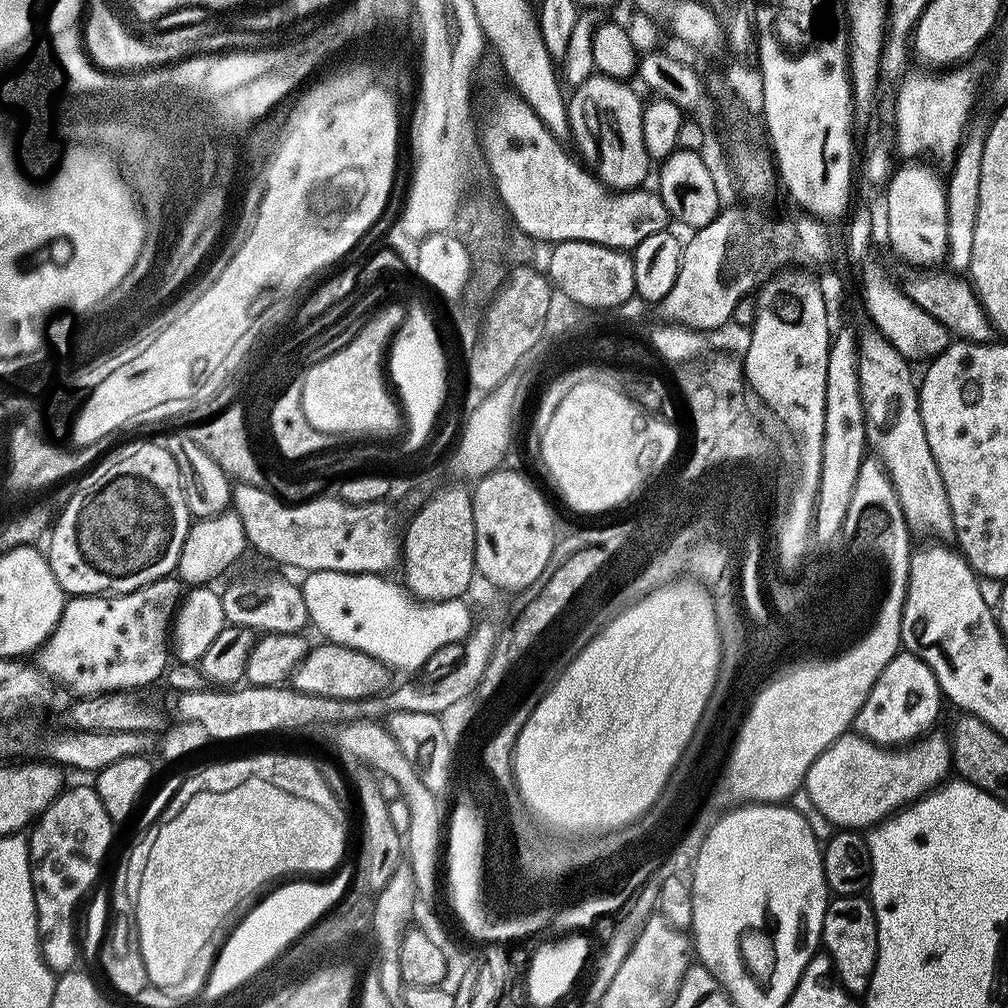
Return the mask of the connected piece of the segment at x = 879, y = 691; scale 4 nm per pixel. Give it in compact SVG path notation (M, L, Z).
M901 650L888 663L886 670L882 670L882 674L878 674L878 682L874 682L866 702L862 702L862 706L858 710L854 728L859 735L874 745L907 746L929 735L935 729L932 727L935 726L936 719L940 716L940 704L942 705L942 693L934 678L934 670L930 670L930 666L926 666L926 662L922 662L922 658L918 658L914 653Z

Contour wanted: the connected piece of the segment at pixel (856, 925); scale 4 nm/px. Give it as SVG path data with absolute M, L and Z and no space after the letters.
M863 895L836 896L829 899L820 939L823 951L832 959L840 985L853 994L867 993L878 954L878 930L871 899Z

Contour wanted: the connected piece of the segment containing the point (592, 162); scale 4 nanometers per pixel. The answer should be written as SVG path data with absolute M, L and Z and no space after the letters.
M593 74L588 80L574 88L567 105L568 125L572 127L571 143L576 143L577 150L575 151L582 157L583 163L594 170L600 183L612 190L635 190L641 187L648 176L650 161L646 154L646 142L642 142L644 104L639 94L624 80Z

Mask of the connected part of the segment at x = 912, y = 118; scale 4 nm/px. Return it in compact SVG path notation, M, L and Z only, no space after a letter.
M964 67L949 69L947 74L937 75L940 76L937 80L932 76L923 76L920 72L909 71L895 85L897 88L894 148L899 155L901 152L904 158L931 158L933 161L946 162L955 159L969 127L968 115L972 112L978 86L975 72Z

